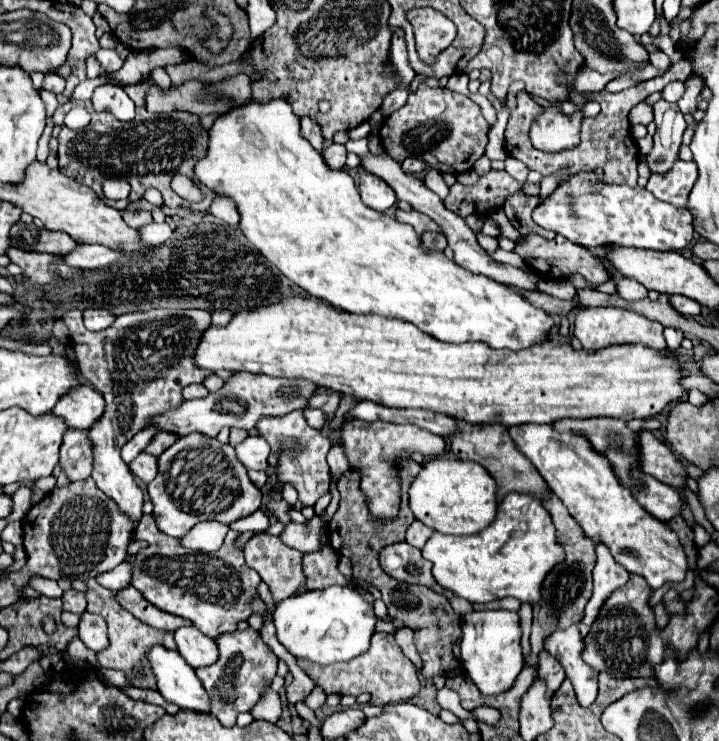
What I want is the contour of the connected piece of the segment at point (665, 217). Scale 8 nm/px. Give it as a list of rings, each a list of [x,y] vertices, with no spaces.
[[[573,176],[543,200],[533,220],[583,248],[627,246],[645,250],[681,250],[693,240],[693,224],[687,208],[675,208],[657,200],[645,188],[623,188],[599,184],[595,176]]]

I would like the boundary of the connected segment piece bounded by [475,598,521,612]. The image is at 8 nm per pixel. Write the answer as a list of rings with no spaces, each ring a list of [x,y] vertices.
[[[507,598],[507,600],[495,600],[495,604],[487,604],[487,606],[475,606],[475,610],[481,610],[481,608],[503,608],[503,610],[513,610],[513,612],[517,612],[519,606],[521,606],[519,600]]]

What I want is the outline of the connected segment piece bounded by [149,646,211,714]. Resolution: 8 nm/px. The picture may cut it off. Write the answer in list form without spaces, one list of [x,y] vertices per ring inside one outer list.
[[[155,646],[149,652],[151,668],[157,676],[159,692],[165,700],[199,714],[211,714],[211,700],[201,686],[195,670],[177,654],[163,646]]]

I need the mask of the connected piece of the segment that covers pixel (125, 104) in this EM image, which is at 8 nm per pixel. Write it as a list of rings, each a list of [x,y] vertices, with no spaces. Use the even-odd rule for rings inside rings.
[[[105,84],[95,88],[91,102],[95,110],[109,110],[121,122],[131,122],[135,116],[133,100],[121,86],[115,84]]]

